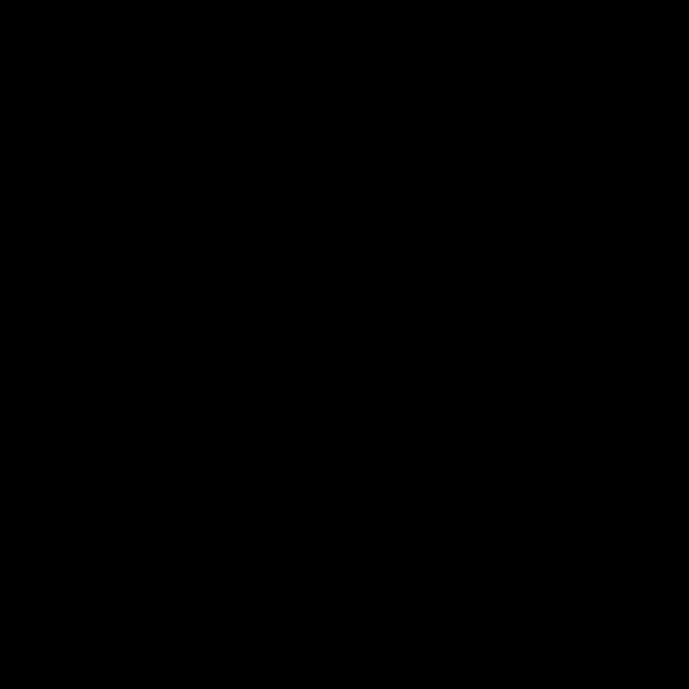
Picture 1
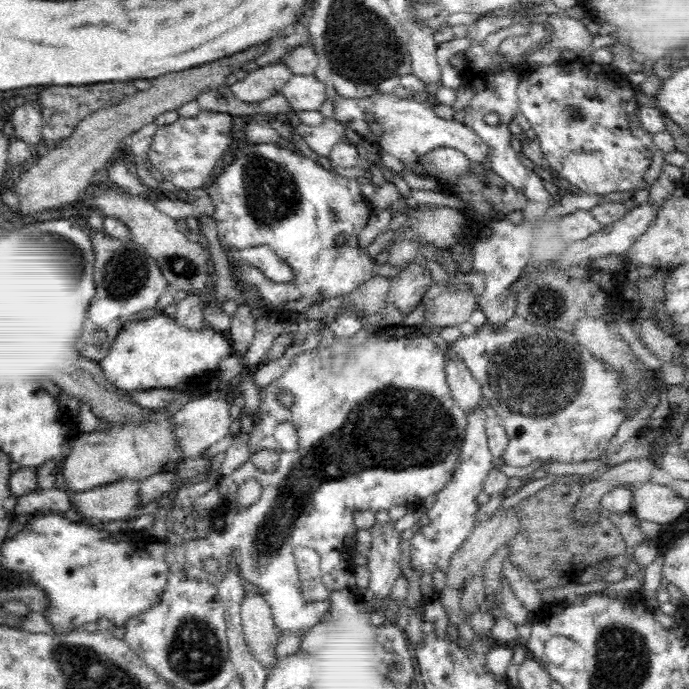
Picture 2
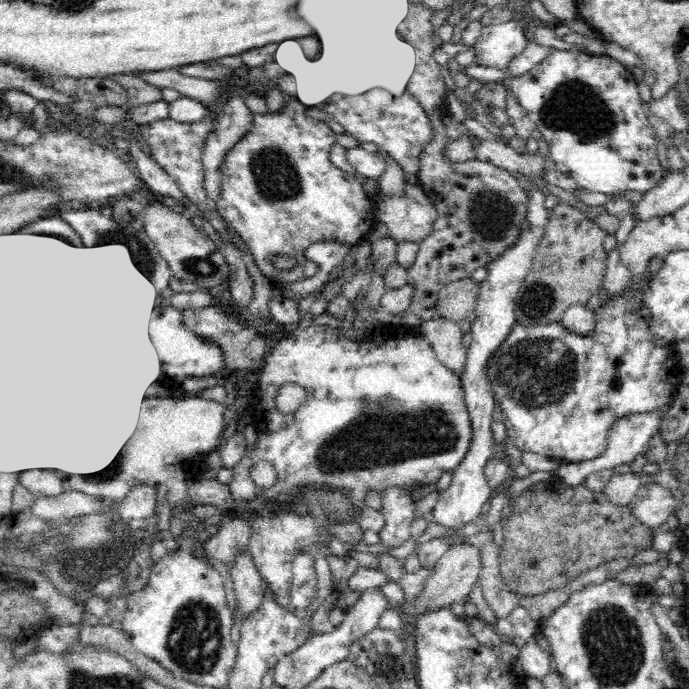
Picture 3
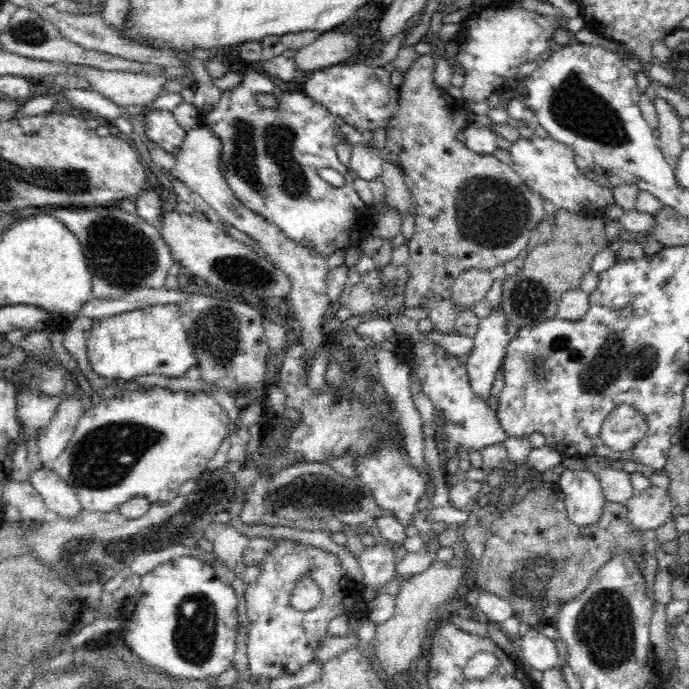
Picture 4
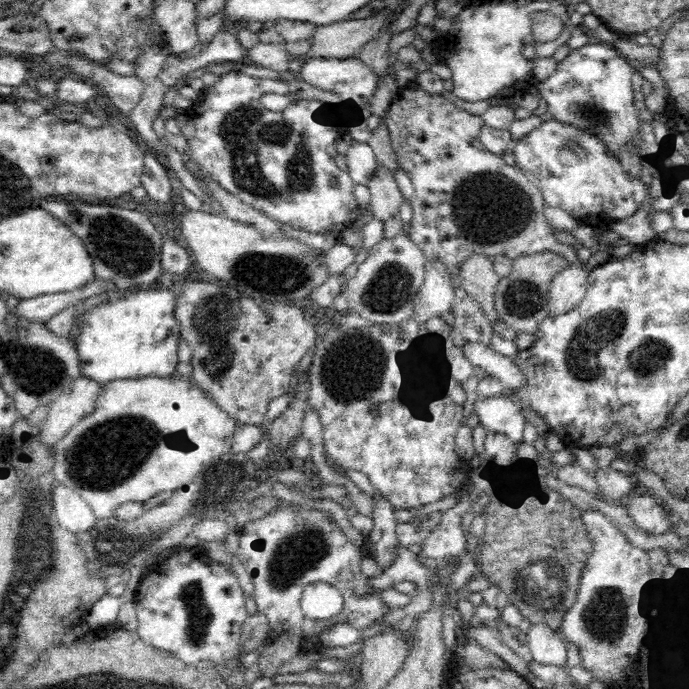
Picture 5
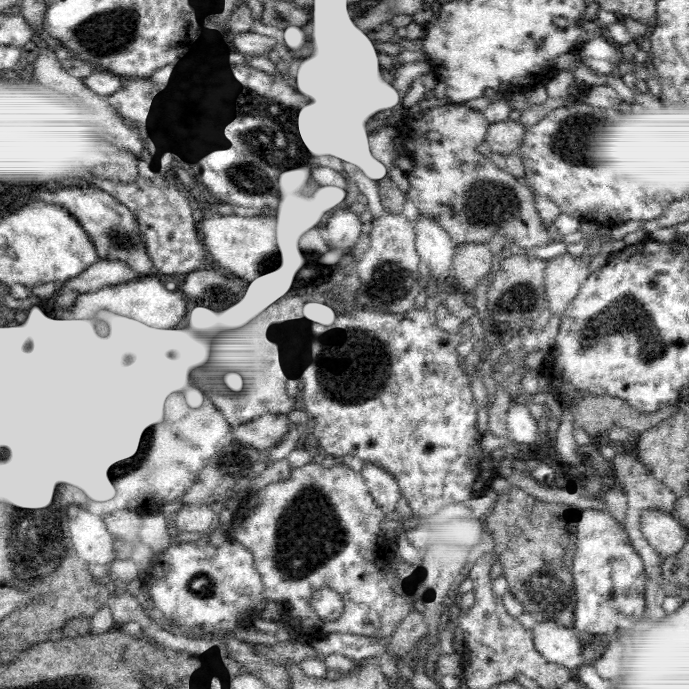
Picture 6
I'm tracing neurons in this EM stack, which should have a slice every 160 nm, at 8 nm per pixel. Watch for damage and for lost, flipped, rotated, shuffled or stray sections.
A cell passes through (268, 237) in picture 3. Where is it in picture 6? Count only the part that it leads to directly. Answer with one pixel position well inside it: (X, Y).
(254, 139)

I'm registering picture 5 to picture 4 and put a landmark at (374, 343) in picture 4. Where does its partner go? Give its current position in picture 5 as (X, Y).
(374, 343)

